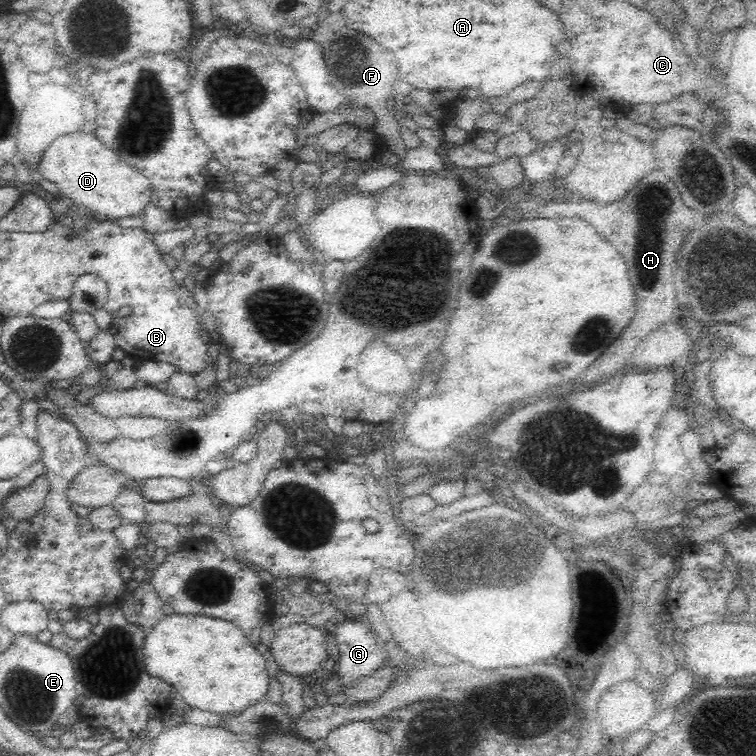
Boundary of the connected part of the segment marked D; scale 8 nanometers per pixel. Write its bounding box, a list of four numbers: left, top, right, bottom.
[35,132,152,219]

